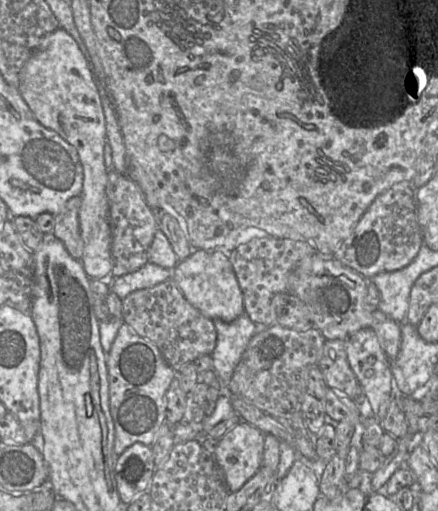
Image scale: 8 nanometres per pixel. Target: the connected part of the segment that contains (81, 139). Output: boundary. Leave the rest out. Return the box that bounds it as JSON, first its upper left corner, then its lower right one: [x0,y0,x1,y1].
[19,27,112,279]

